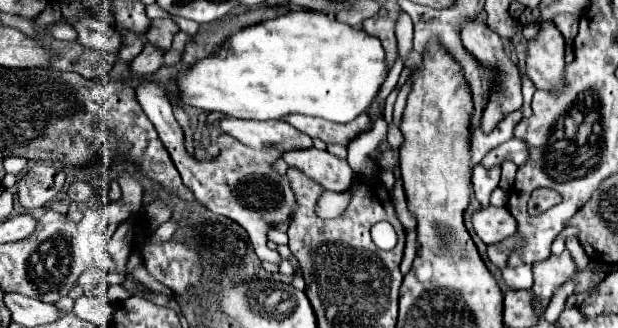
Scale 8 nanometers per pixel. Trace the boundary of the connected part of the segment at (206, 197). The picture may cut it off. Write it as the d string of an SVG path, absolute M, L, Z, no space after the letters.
M153 80L141 82L137 86L137 100L139 100L141 108L145 110L145 114L149 116L149 120L153 122L161 142L165 144L175 168L179 170L179 174L183 178L183 184L189 190L193 190L199 204L203 204L205 208L209 208L215 214L221 214L221 216L235 220L239 226L243 226L247 230L257 256L261 260L269 260L273 264L279 264L281 256L267 248L267 230L269 230L269 226L293 216L293 210L295 210L295 196L289 188L287 176L279 176L271 168L273 162L277 158L281 158L281 152L275 148L261 150L261 152L249 150L245 144L223 134L219 138L219 146L221 146L219 158L195 160L185 152L183 132L181 132L181 128L173 116L171 102L165 96L163 86L153 82Z

